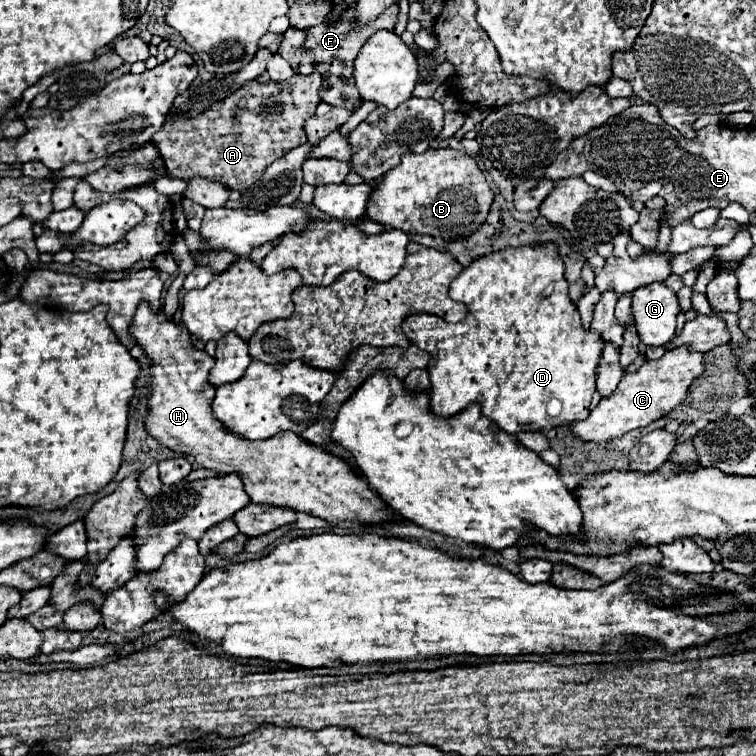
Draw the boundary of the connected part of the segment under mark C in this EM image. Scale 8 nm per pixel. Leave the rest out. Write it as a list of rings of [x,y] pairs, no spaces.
[[[685,346],[667,350],[659,360],[645,360],[639,372],[625,374],[615,394],[611,398],[601,398],[599,406],[589,414],[589,418],[573,422],[571,430],[581,440],[605,442],[611,438],[619,438],[629,430],[649,426],[651,422],[667,416],[677,404],[681,404],[687,396],[691,382],[703,372],[705,372],[703,354],[693,352]]]

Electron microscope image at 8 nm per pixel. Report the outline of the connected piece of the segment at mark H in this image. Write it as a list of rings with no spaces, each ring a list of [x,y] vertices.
[[[139,304],[137,312],[129,326],[131,336],[135,342],[143,348],[147,358],[151,360],[151,396],[147,400],[147,414],[145,414],[145,430],[159,440],[163,446],[177,454],[189,454],[193,456],[203,468],[217,470],[219,474],[239,474],[245,492],[249,494],[251,502],[257,504],[273,504],[283,508],[293,508],[295,512],[307,512],[317,518],[323,518],[329,524],[337,524],[341,520],[361,520],[361,522],[383,522],[389,518],[389,510],[385,502],[367,486],[367,482],[361,476],[355,476],[351,466],[345,460],[339,460],[337,456],[331,456],[329,452],[315,448],[313,444],[301,440],[301,436],[293,432],[283,432],[267,440],[249,442],[229,430],[213,416],[211,412],[211,400],[215,396],[215,388],[207,382],[209,370],[213,368],[215,360],[203,352],[197,350],[191,342],[191,336],[185,328],[177,326],[171,316],[165,312],[153,312],[149,304]]]

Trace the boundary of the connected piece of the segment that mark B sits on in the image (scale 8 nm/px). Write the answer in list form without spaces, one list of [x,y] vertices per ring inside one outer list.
[[[429,148],[425,154],[405,154],[401,164],[375,184],[367,216],[385,228],[453,240],[473,234],[485,222],[491,202],[493,190],[471,156],[459,150]]]

